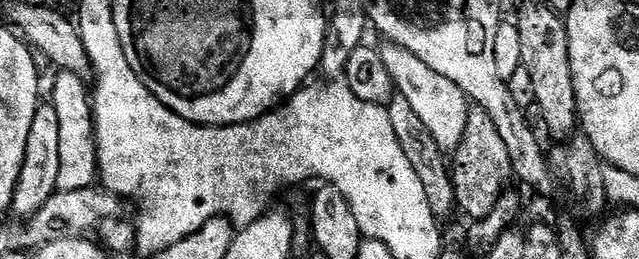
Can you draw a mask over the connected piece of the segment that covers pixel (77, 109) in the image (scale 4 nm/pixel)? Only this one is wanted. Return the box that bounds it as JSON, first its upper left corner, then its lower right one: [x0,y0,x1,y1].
[50,71,98,190]

